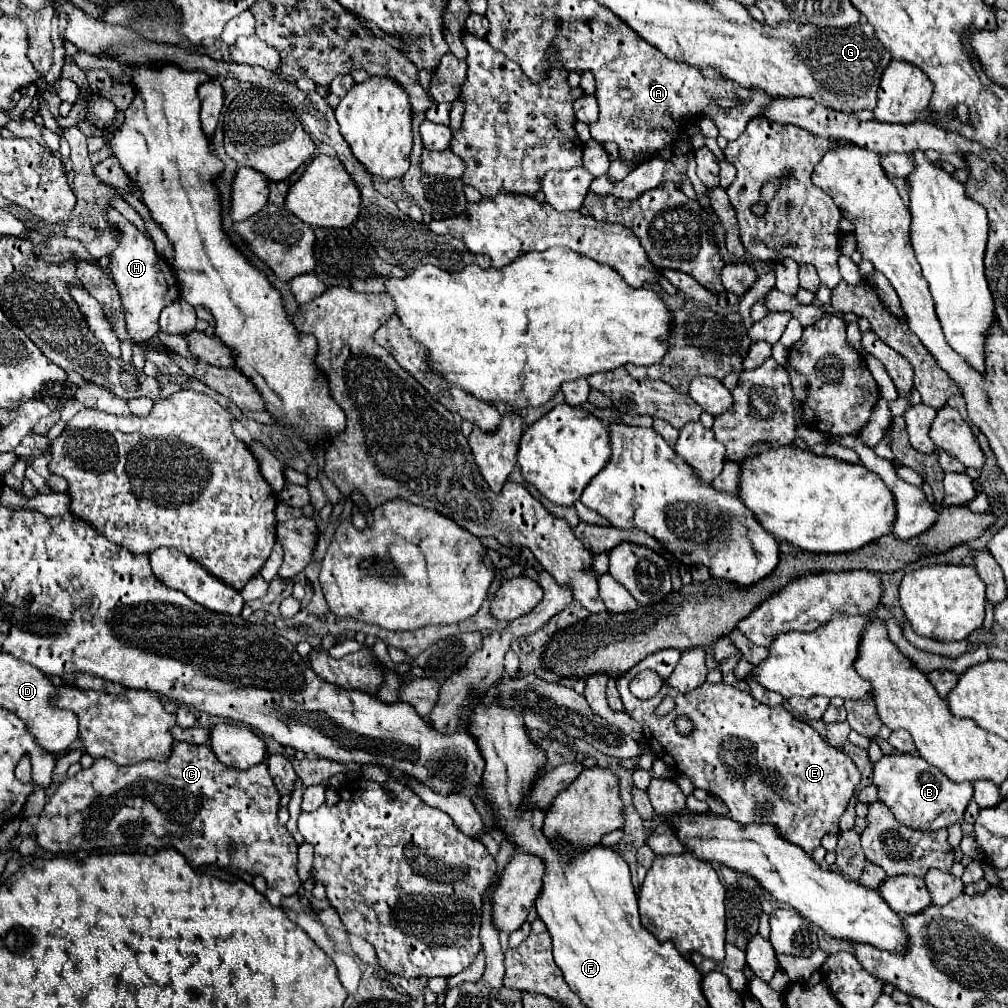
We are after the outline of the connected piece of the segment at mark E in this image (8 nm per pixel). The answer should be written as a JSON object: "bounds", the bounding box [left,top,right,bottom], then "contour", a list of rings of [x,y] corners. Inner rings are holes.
{"bounds":[617,649,861,853],"contour":[[[677,649],[657,651],[645,657],[641,663],[637,663],[633,669],[629,669],[621,679],[617,679],[617,689],[627,715],[631,715],[643,727],[643,735],[649,741],[651,749],[657,753],[657,757],[663,759],[665,765],[671,767],[675,773],[689,777],[697,789],[705,789],[707,793],[723,799],[723,803],[731,811],[731,817],[737,819],[739,823],[743,825],[773,823],[779,829],[781,837],[803,847],[803,851],[807,853],[811,853],[821,845],[823,835],[839,833],[839,817],[843,815],[849,799],[857,791],[861,773],[857,771],[857,767],[853,767],[853,761],[843,751],[831,747],[813,727],[795,719],[783,705],[767,707],[759,703],[751,693],[743,693],[737,687],[725,683],[715,683],[715,685],[703,683],[701,687],[689,693],[681,693],[665,683],[655,697],[645,701],[631,695],[629,683],[637,673],[641,673],[643,669],[653,669],[663,681],[667,681],[679,661],[679,655],[681,651]],[[665,695],[671,695],[677,705],[669,715],[657,719],[655,707],[661,703]],[[677,717],[687,717],[693,723],[689,735],[681,735],[675,729]]]}

